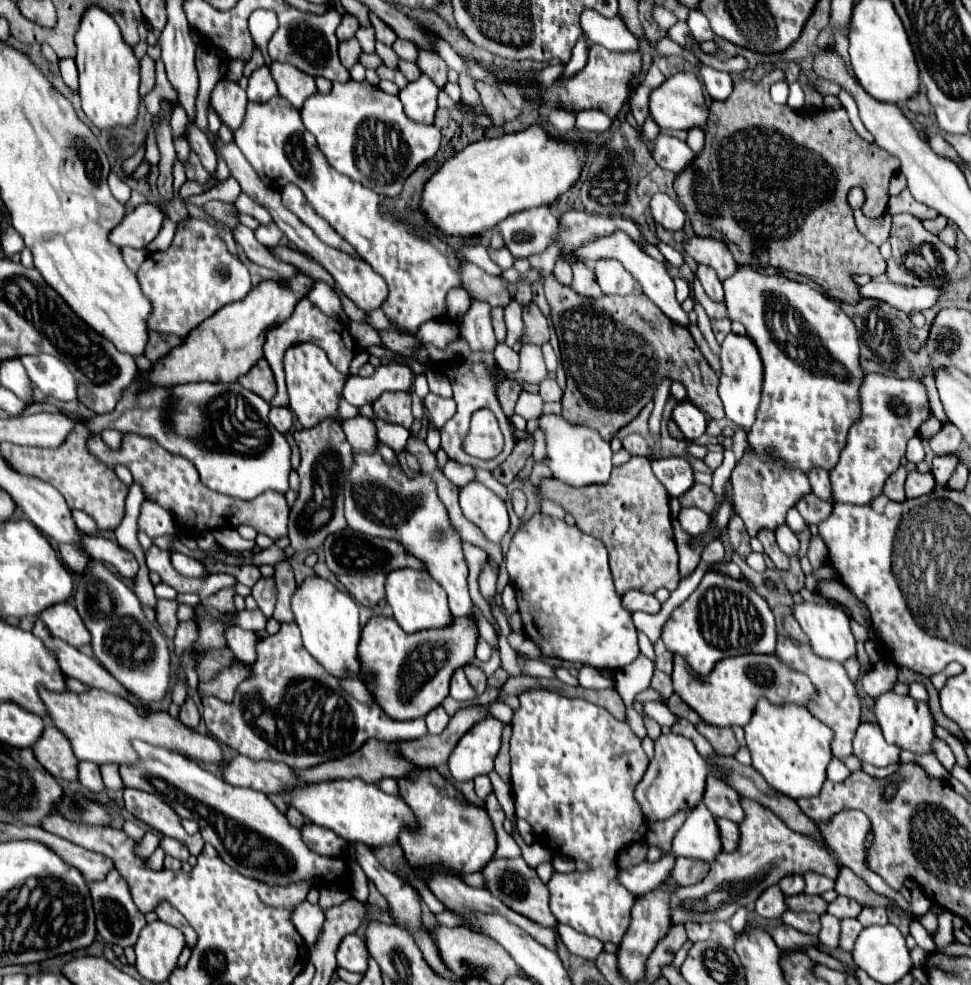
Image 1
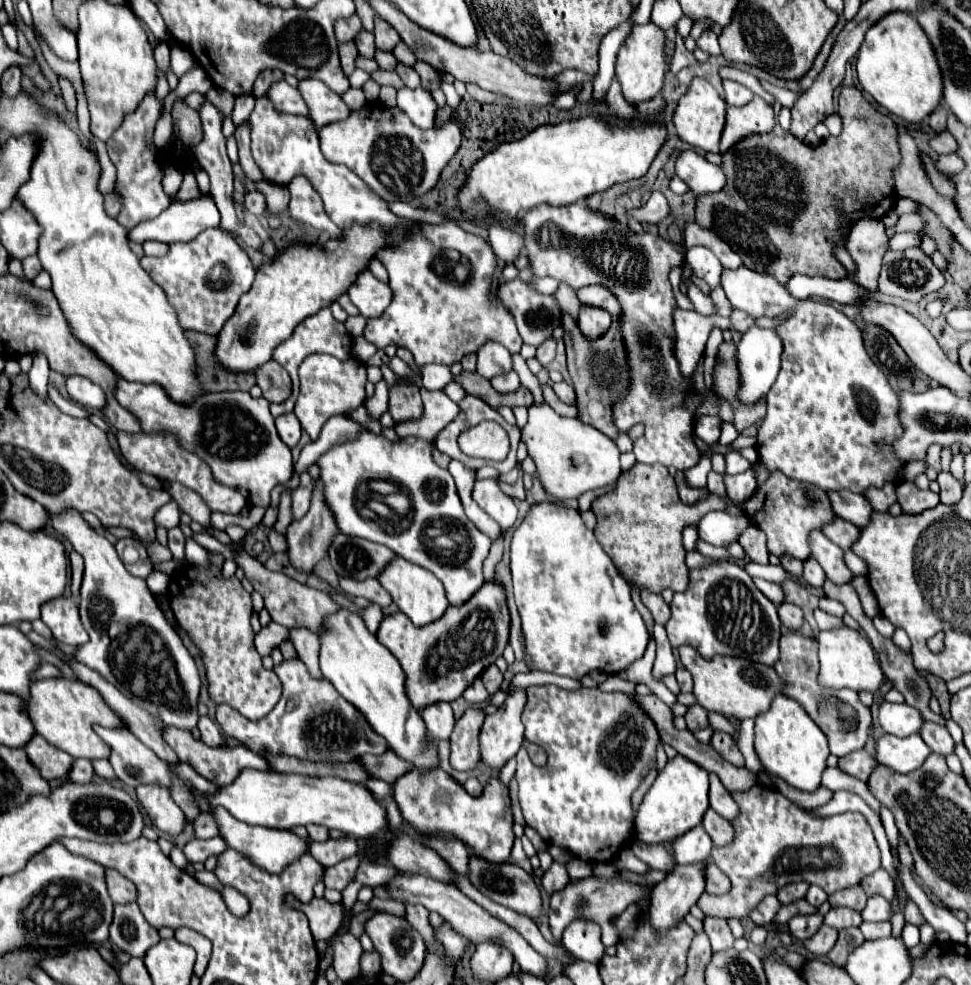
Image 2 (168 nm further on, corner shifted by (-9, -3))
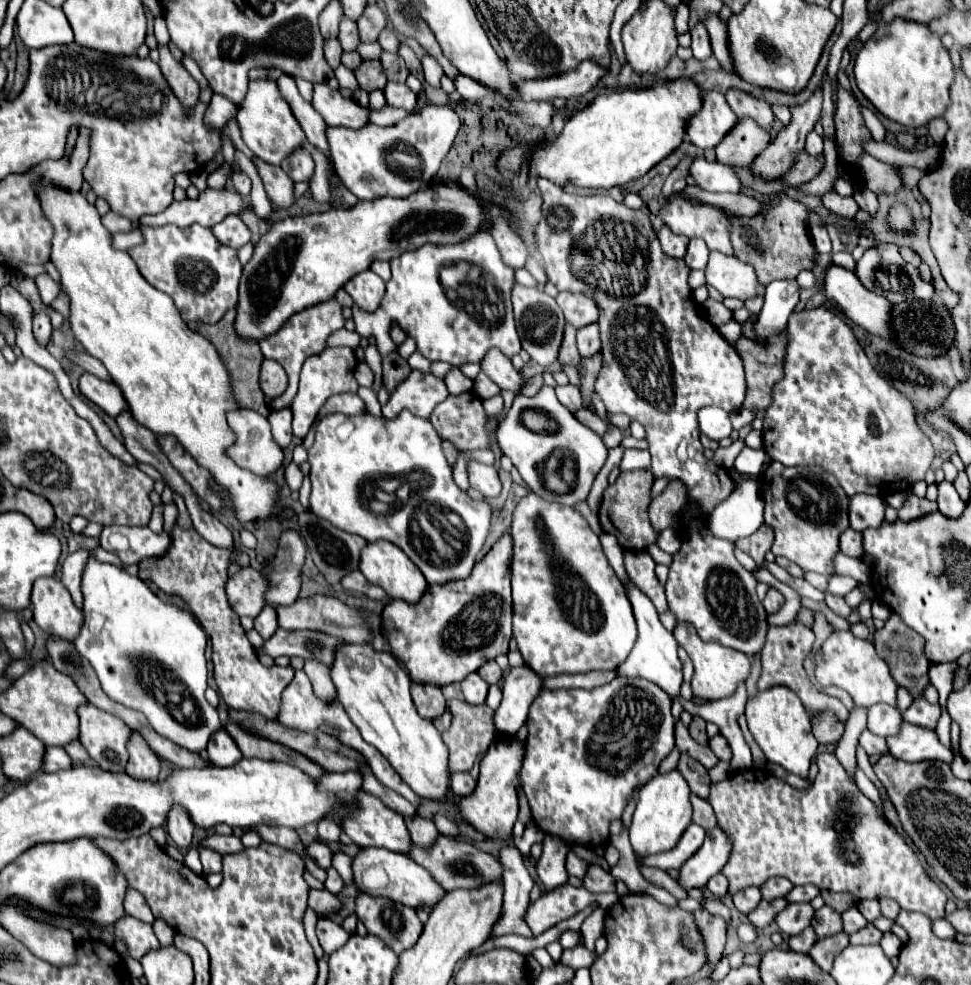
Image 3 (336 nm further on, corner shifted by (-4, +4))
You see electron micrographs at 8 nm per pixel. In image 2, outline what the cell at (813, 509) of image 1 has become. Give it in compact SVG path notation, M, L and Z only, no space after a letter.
M834 518L834 522L830 526L822 528L824 536L828 536L834 544L838 544L842 550L852 550L854 542L860 536L860 530L856 526L852 526L850 522L842 520L842 518Z

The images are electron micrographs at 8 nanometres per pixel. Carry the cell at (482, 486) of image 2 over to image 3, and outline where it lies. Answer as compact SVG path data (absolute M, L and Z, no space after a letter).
M471 461L469 463L469 483L471 483L473 489L483 493L485 499L499 497L499 493L501 493L499 475L497 475L495 467L491 467L491 465Z

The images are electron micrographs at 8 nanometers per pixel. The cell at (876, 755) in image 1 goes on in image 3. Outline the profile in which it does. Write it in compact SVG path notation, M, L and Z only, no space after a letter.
M903 723L899 735L887 737L887 747L889 747L889 755L907 763L939 759L951 765L953 761L953 751L939 743L935 731L925 731L909 723Z

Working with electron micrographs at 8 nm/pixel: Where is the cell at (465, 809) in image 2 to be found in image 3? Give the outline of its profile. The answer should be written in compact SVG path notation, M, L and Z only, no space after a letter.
M495 739L489 751L485 753L485 757L481 759L481 773L479 773L475 791L467 797L455 797L455 793L449 789L447 801L455 803L461 817L469 825L473 825L477 831L481 831L485 837L507 839L513 833L513 825L517 821L517 811L519 811L517 767L521 767L521 743L515 743L511 739Z

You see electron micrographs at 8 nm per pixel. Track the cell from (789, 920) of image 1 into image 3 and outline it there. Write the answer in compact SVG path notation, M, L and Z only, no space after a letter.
M791 903L777 915L777 925L785 935L799 935L805 927L811 925L815 909L811 903Z

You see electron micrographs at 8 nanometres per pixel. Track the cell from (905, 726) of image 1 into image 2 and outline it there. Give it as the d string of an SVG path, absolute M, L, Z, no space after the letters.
M884 702L878 712L878 722L886 734L906 738L910 734L920 732L920 726L924 720L922 720L920 712L908 704Z

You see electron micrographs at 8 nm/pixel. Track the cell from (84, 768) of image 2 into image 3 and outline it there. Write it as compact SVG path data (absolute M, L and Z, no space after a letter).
M47 745L45 749L45 763L43 763L43 771L47 773L55 773L61 769L71 769L71 759L67 755L67 751L63 747L51 747Z

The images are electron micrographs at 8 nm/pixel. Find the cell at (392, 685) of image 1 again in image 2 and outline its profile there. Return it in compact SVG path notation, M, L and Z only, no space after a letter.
M498 580L484 582L482 590L462 606L448 606L446 614L430 626L414 626L406 614L394 612L382 620L376 632L378 642L396 656L406 672L406 694L418 710L432 702L456 700L482 670L502 656L508 636L510 612L506 590Z

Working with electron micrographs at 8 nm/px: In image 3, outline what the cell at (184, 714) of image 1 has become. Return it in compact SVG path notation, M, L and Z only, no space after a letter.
M217 729L211 735L207 753L209 753L209 759L213 761L213 765L219 765L219 767L229 767L243 757L239 747L233 743L233 739L227 735L225 729Z

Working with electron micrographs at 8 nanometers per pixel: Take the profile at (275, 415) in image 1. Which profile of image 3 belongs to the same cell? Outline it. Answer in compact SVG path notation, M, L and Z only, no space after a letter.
M279 409L279 411L271 411L269 415L269 423L271 423L271 431L273 431L273 439L275 443L285 449L291 443L291 409Z

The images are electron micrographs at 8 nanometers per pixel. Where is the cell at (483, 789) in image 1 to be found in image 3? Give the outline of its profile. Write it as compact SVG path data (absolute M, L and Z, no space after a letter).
M453 773L451 775L451 789L455 791L455 795L463 797L469 795L475 789L475 779L469 773Z

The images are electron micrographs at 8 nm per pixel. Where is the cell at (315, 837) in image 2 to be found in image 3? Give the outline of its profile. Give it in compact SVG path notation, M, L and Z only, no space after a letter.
M321 819L321 821L317 823L317 833L319 833L319 837L321 837L323 841L339 841L341 829L339 829L339 825L337 825L335 821L331 821L331 819Z

